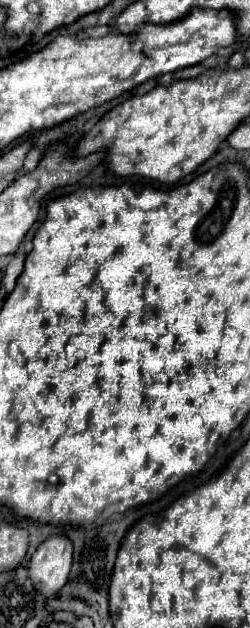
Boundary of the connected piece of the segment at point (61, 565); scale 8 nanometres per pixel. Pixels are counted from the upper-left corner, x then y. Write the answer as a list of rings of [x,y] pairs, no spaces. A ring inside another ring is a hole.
[[[68,536],[46,538],[28,562],[32,582],[44,596],[56,594],[68,580],[72,566],[72,542]]]

